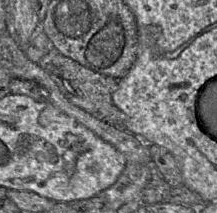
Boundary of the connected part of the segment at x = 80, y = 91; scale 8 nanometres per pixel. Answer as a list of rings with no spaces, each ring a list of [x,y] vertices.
[[[55,47],[44,55],[38,64],[50,75],[63,95],[71,103],[101,121],[126,130],[126,115],[114,105],[112,100],[119,80],[82,66],[78,62],[62,55]]]

